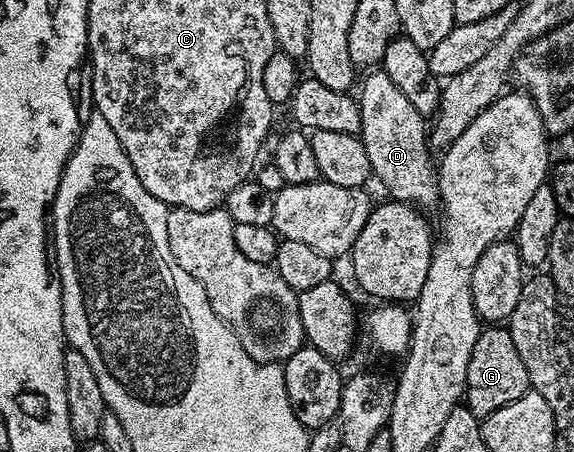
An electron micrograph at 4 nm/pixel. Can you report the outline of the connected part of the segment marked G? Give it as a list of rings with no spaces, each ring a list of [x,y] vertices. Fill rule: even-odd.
[[[484,328],[477,343],[473,343],[473,355],[469,355],[466,408],[471,410],[474,417],[482,419],[493,415],[493,411],[513,403],[513,399],[521,399],[521,395],[525,395],[530,389],[529,371],[525,371],[525,363],[521,363],[521,354],[513,343],[510,328]]]

